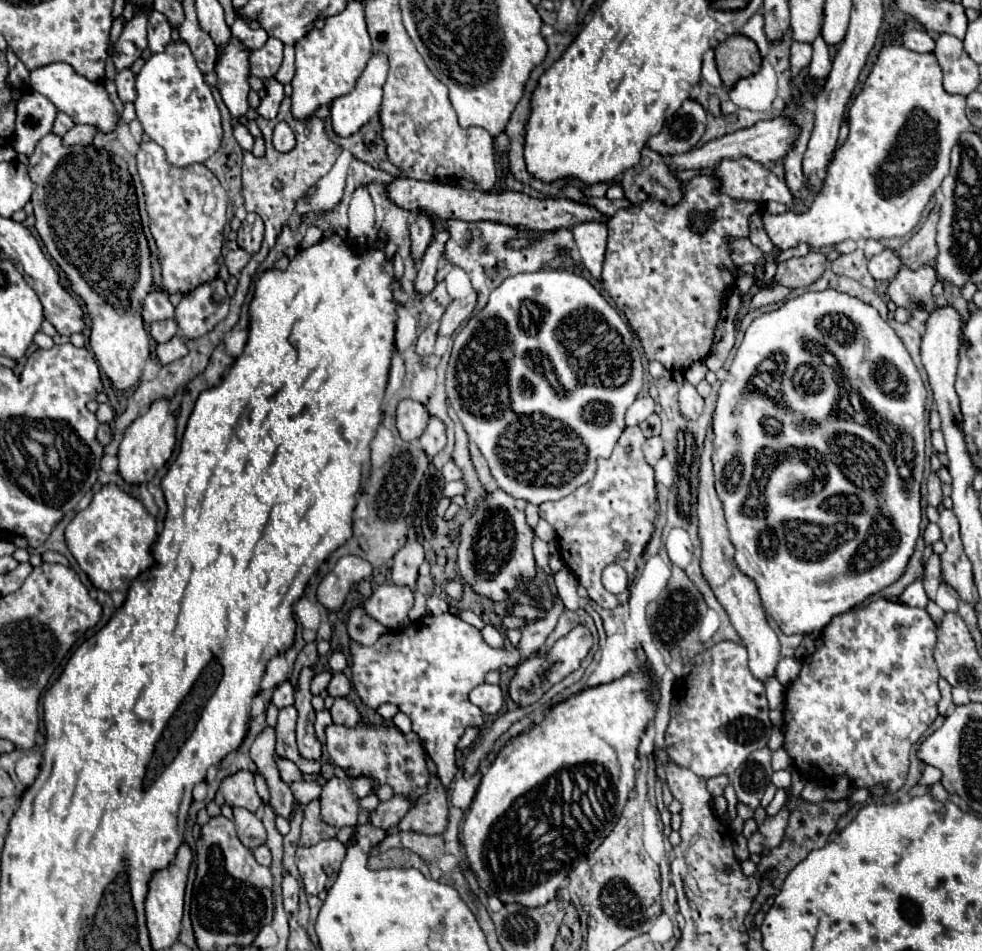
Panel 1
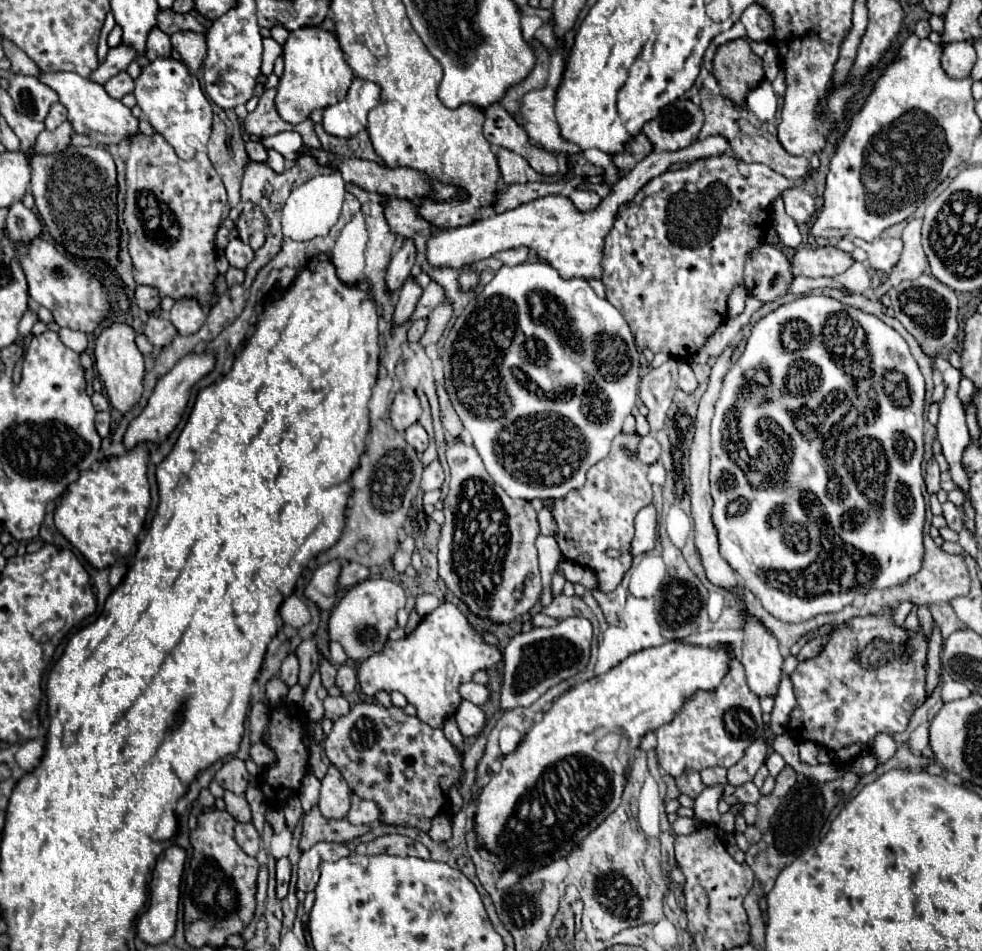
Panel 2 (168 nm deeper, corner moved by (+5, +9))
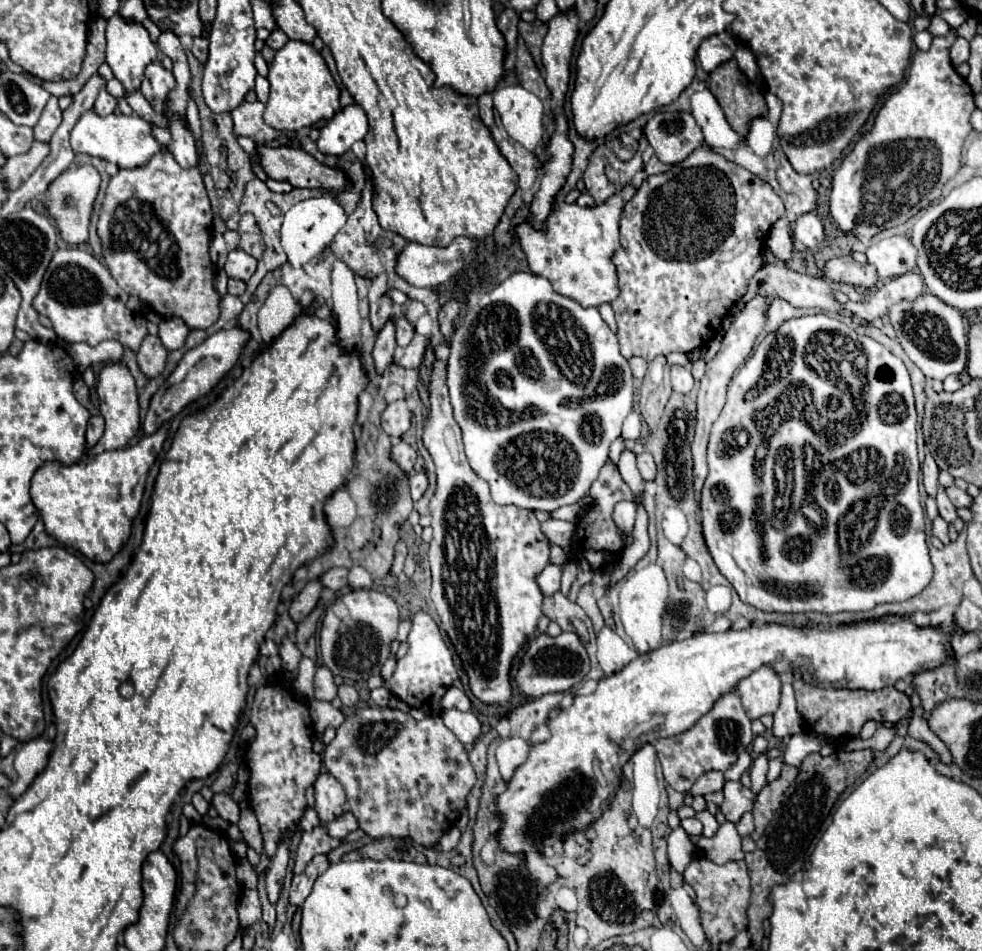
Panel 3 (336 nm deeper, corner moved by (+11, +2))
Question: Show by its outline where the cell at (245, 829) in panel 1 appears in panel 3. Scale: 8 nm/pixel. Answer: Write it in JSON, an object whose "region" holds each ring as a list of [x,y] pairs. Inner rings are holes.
{"region":[[[215,795],[211,805],[217,809],[217,813],[225,821],[229,821],[229,823],[237,823],[239,821],[239,805],[229,795]]]}

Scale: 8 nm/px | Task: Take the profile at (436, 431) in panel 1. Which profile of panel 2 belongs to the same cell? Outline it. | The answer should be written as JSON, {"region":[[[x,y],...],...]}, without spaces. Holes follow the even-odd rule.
{"region":[[[419,422],[413,424],[413,426],[409,426],[409,428],[405,430],[405,440],[417,450],[417,454],[423,454],[425,448],[427,448],[427,444],[429,444],[427,432],[423,430],[423,426],[421,426]]]}

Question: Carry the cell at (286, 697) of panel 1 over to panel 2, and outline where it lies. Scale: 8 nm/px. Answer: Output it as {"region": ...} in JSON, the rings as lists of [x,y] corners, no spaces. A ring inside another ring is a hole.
{"region":[[[289,654],[281,664],[281,678],[287,682],[287,686],[295,686],[299,676],[299,660],[295,654]]]}

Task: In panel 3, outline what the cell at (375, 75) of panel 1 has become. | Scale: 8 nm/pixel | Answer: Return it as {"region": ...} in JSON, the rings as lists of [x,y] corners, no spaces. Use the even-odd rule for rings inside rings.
{"region":[[[351,103],[335,113],[323,127],[317,139],[317,147],[325,155],[343,155],[355,141],[361,141],[367,133],[367,115],[361,105]]]}

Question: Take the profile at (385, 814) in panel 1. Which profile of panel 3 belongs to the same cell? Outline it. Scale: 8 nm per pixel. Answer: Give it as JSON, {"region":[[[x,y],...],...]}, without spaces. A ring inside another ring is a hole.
{"region":[[[343,813],[341,817],[337,817],[337,821],[331,821],[329,825],[327,825],[327,831],[329,831],[329,835],[331,837],[337,837],[337,839],[343,839],[343,837],[347,837],[351,831],[355,831],[355,829],[359,829],[359,823],[357,823],[357,819],[355,819],[355,815],[353,813]]]}

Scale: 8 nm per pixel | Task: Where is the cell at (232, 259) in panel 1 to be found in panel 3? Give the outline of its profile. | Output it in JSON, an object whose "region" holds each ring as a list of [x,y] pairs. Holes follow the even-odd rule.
{"region":[[[243,249],[229,251],[227,263],[225,263],[225,273],[229,277],[249,281],[249,277],[255,273],[255,269],[257,269],[257,261],[251,255],[247,255]]]}

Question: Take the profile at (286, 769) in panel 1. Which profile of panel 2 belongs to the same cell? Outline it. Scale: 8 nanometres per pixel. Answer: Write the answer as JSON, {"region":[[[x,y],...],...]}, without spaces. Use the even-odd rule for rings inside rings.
{"region":[[[263,742],[251,746],[251,758],[253,758],[253,762],[255,762],[259,768],[271,766],[271,764],[275,762],[275,754],[273,754],[273,750],[271,750],[269,746],[265,746]]]}

